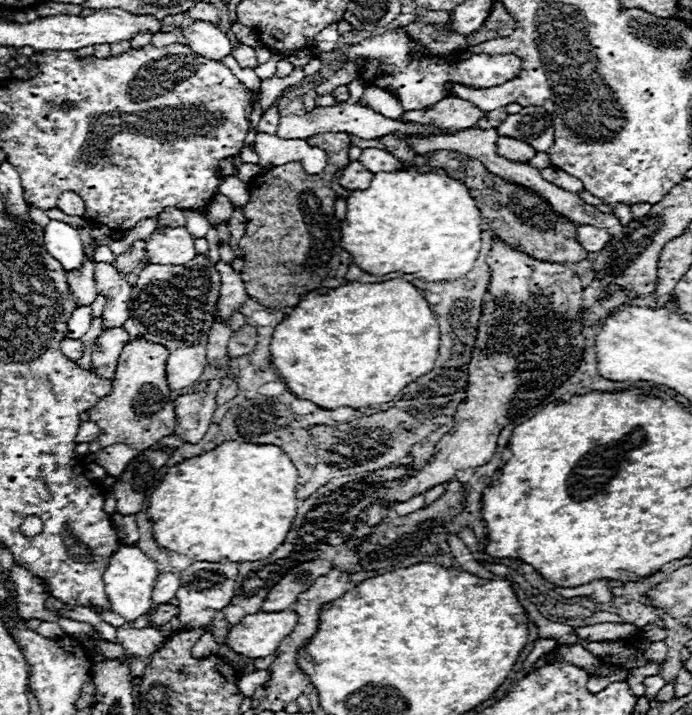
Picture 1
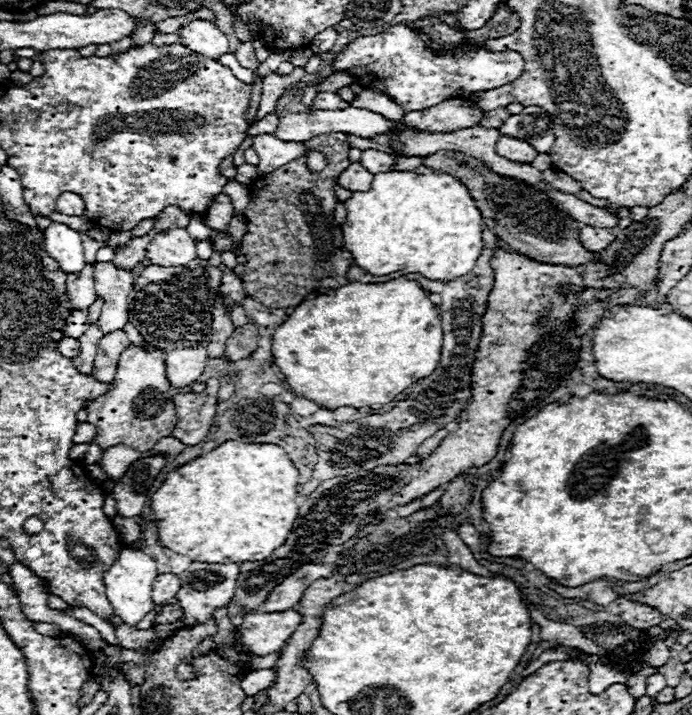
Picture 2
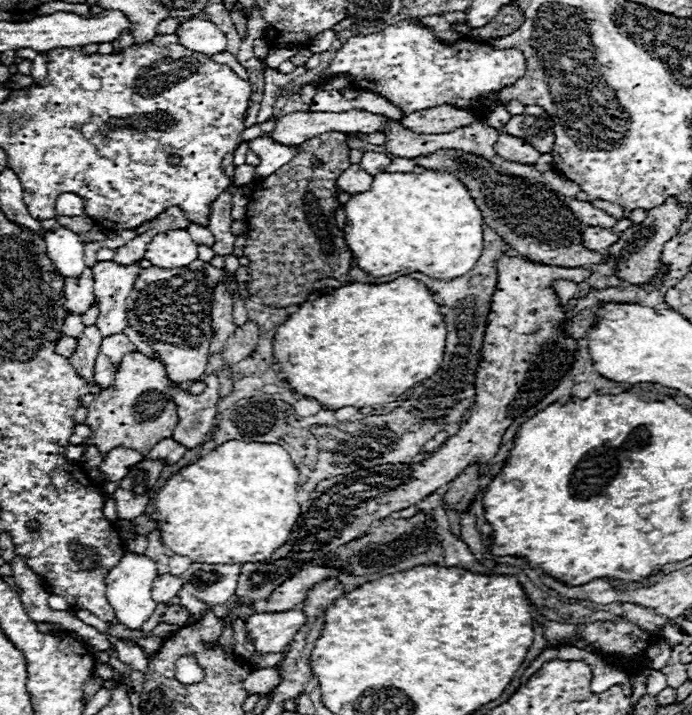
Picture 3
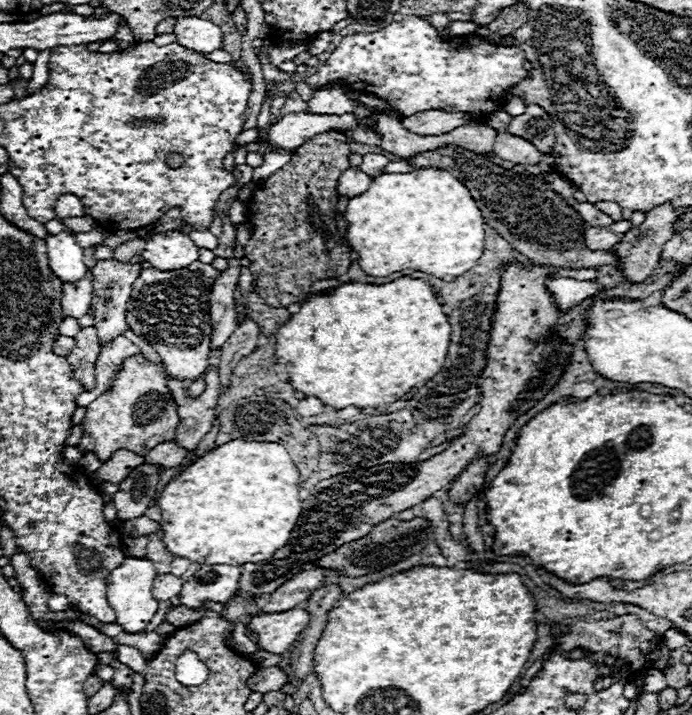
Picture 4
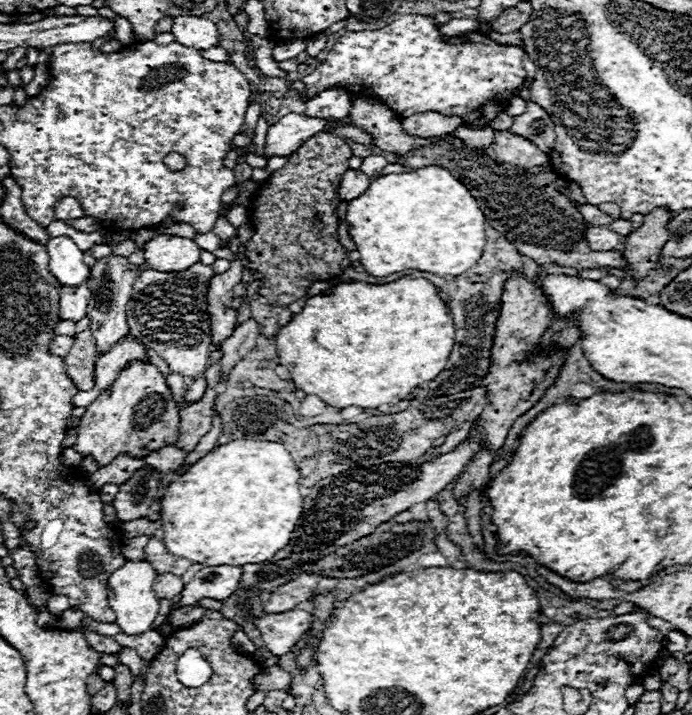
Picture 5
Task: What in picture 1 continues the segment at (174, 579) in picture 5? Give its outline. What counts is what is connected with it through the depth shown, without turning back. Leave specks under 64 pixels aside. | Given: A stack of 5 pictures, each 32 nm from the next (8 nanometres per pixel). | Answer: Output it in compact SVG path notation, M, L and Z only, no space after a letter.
M158 574L154 580L154 592L152 602L154 604L166 604L170 602L180 588L180 576L178 574Z

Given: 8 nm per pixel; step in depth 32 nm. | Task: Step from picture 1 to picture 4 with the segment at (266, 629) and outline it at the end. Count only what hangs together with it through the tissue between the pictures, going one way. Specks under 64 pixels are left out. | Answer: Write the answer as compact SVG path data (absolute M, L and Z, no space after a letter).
M294 608L278 614L258 614L250 620L250 630L258 638L258 648L272 654L286 654L296 636L308 626L308 614L302 608Z

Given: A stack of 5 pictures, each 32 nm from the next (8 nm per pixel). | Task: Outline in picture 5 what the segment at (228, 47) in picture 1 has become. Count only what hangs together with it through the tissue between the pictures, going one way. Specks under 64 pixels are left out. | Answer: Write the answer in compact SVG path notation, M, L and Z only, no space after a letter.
M176 16L172 34L176 36L178 44L198 50L214 48L220 42L220 32L216 24L202 16Z

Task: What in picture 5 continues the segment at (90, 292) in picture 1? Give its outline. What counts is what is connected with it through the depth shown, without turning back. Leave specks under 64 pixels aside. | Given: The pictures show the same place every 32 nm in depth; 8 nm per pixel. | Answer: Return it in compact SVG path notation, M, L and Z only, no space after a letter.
M90 278L80 284L80 288L62 288L60 292L60 318L62 320L82 320L86 316L90 302Z

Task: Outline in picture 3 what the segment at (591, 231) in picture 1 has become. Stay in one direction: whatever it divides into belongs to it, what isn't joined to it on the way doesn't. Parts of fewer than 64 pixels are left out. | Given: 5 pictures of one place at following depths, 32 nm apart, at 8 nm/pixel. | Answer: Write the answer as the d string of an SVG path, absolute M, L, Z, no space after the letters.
M586 226L582 230L582 242L586 244L586 248L590 248L592 252L604 252L608 250L614 242L618 240L616 234L612 234L606 228L594 228L594 226Z

